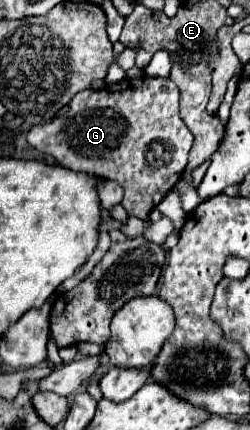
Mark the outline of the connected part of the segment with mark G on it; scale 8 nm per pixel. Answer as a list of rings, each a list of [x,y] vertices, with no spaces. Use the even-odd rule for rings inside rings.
[[[147,75],[139,79],[123,79],[107,87],[109,91],[87,89],[79,93],[79,97],[73,97],[65,115],[55,117],[49,123],[31,127],[27,141],[31,147],[51,155],[61,165],[67,165],[75,171],[97,173],[105,179],[117,181],[125,189],[121,205],[127,209],[127,213],[149,221],[151,209],[155,209],[165,199],[165,195],[181,181],[187,167],[187,155],[193,145],[193,133],[179,117],[179,87],[169,77],[153,79]]]

